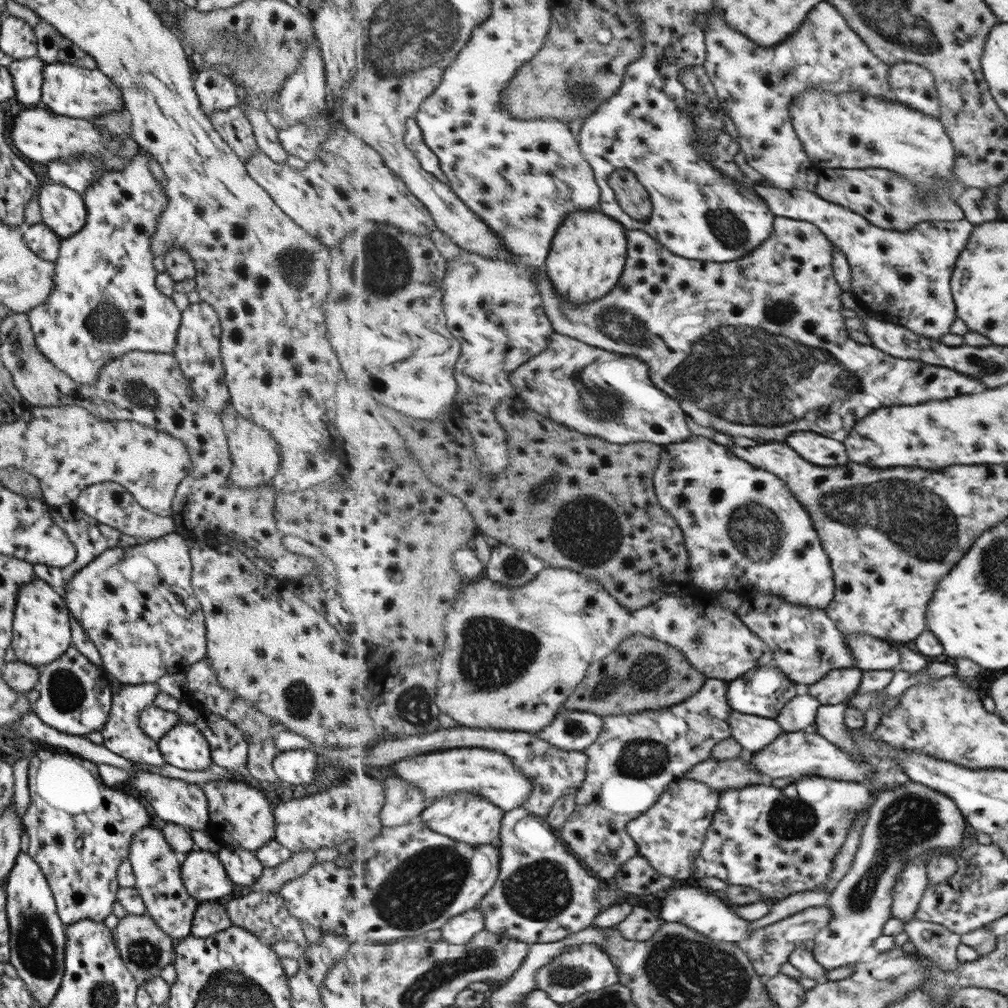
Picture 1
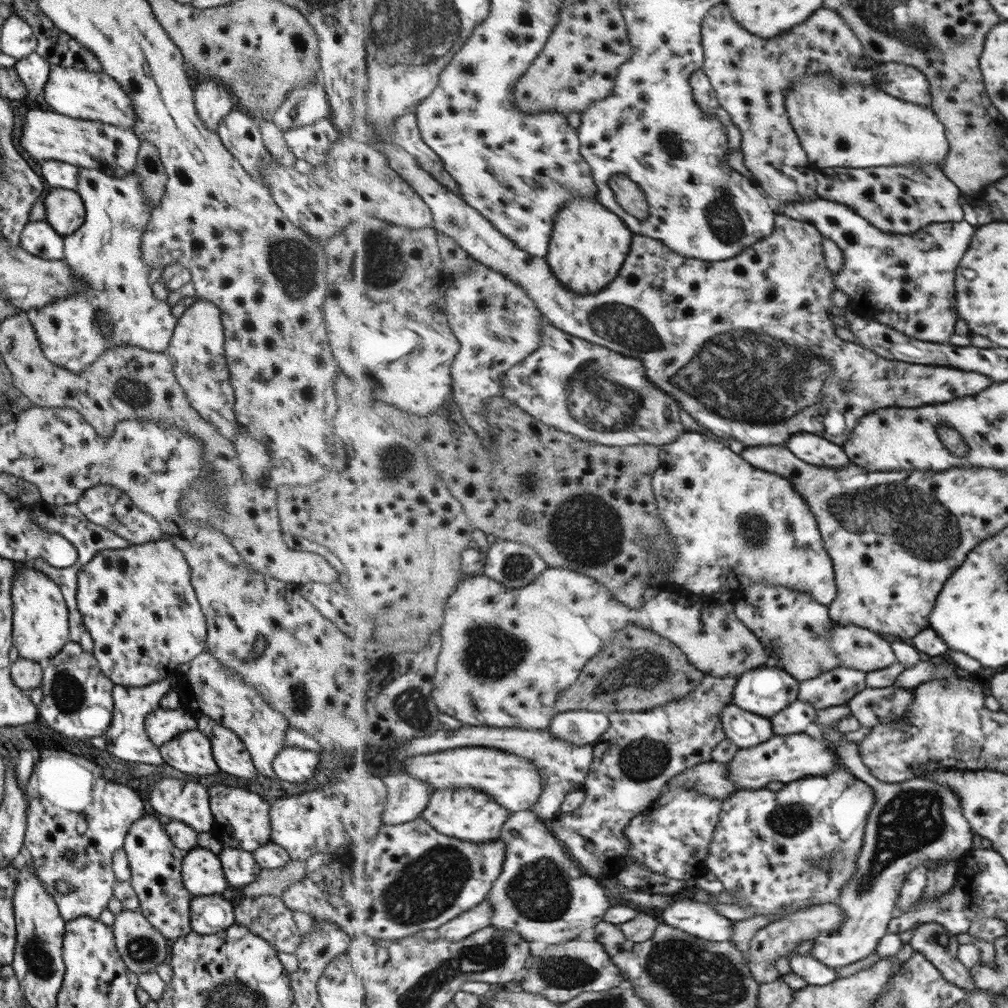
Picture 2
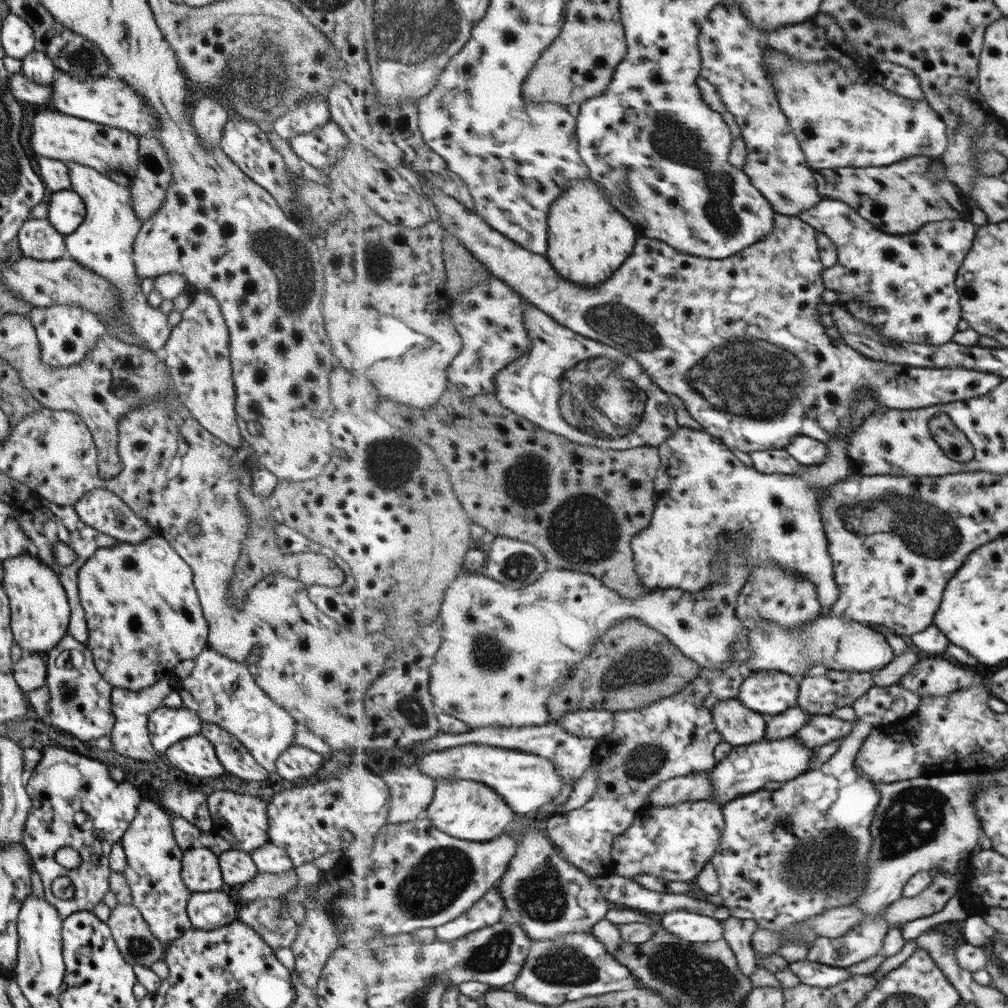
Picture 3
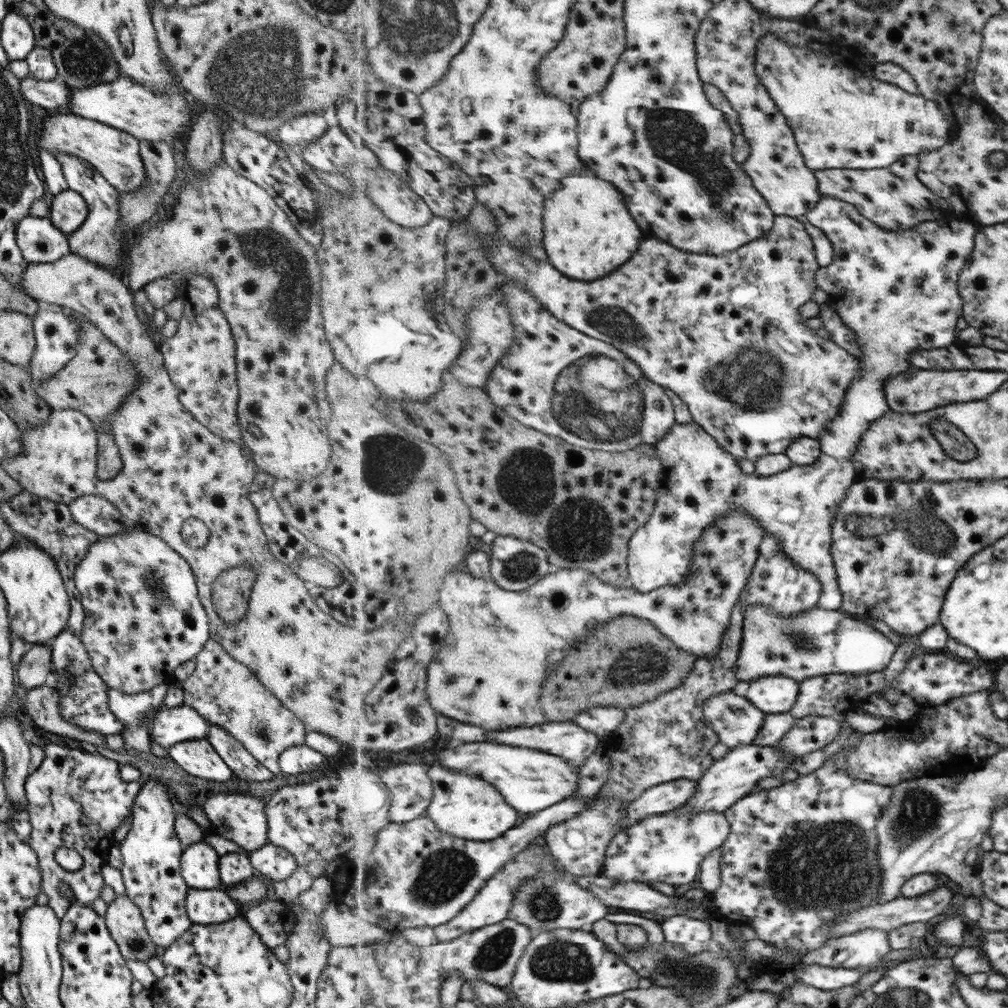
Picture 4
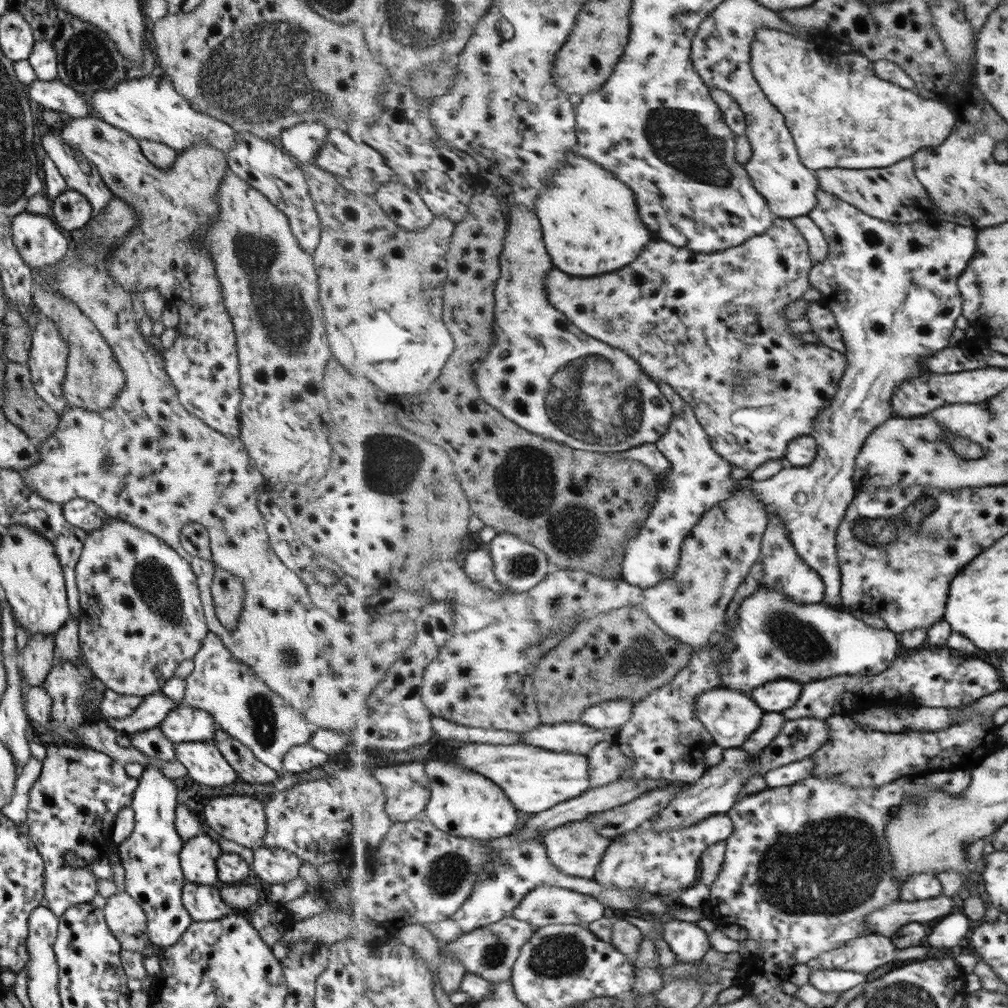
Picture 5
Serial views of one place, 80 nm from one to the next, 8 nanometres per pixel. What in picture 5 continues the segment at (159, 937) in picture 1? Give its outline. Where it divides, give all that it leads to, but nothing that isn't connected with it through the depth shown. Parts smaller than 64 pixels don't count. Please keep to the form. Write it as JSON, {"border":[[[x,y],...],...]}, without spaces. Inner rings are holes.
{"border":[[[125,892],[112,894],[106,898],[102,913],[121,950],[139,952],[142,957],[151,954],[144,912],[131,896]]]}

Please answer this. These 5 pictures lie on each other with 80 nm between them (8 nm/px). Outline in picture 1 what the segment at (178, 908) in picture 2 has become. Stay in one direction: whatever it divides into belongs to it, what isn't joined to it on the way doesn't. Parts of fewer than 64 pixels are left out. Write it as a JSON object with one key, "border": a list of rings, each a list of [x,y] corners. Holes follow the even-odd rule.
{"border":[[[149,822],[132,834],[129,844],[127,859],[134,876],[131,887],[138,892],[146,915],[171,939],[176,941],[185,938],[190,934],[193,911],[198,902],[187,894],[180,879],[180,863],[163,838],[160,827]]]}

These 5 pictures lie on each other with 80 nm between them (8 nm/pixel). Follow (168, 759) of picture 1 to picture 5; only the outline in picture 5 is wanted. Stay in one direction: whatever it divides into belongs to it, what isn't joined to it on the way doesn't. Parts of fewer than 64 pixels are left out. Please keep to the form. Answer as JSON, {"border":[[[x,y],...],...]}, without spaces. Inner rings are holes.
{"border":[[[187,741],[174,747],[176,761],[185,767],[193,782],[215,788],[235,780],[236,772],[212,742]]]}

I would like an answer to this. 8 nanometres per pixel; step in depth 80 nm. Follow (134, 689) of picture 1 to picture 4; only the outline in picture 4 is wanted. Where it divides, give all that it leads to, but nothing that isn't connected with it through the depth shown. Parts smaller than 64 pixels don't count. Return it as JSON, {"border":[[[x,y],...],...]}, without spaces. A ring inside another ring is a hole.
{"border":[[[168,680],[157,684],[151,690],[135,694],[123,694],[108,689],[106,693],[109,712],[123,724],[123,731],[120,733],[123,738],[123,750],[136,750],[151,754],[151,737],[148,728],[143,726],[142,718],[151,707],[162,706],[167,687]]]}

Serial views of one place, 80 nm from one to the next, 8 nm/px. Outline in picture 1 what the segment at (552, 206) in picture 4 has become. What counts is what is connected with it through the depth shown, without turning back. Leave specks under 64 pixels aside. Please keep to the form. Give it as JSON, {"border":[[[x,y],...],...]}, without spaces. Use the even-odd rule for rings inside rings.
{"border":[[[578,210],[566,216],[546,260],[548,275],[562,299],[590,303],[606,297],[617,286],[626,270],[628,231],[624,224],[601,210]]]}

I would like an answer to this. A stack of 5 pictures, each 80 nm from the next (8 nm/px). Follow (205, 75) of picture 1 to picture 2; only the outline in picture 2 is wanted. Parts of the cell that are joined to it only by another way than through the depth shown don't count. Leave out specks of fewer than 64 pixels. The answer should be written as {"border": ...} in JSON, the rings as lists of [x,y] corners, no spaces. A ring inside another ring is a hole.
{"border":[[[211,78],[201,79],[194,90],[194,106],[196,115],[199,120],[203,123],[203,126],[207,130],[215,131],[218,127],[219,121],[233,108],[234,98],[230,96],[230,91],[219,81],[212,80]]]}

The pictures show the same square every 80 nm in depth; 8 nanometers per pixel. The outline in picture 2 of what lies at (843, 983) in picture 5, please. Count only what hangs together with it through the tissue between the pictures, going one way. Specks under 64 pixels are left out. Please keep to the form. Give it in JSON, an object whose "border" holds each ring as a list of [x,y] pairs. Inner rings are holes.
{"border":[[[809,953],[804,956],[793,954],[789,961],[792,972],[802,977],[809,985],[825,986],[839,979],[837,969],[829,968]]]}

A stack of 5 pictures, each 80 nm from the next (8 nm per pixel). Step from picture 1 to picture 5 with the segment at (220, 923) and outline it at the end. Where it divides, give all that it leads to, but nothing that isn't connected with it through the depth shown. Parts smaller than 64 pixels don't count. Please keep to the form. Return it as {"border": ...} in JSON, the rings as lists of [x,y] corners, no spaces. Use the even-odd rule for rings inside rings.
{"border":[[[184,881],[181,902],[192,922],[220,919],[236,910],[222,901],[218,890],[213,885],[200,885]]]}

